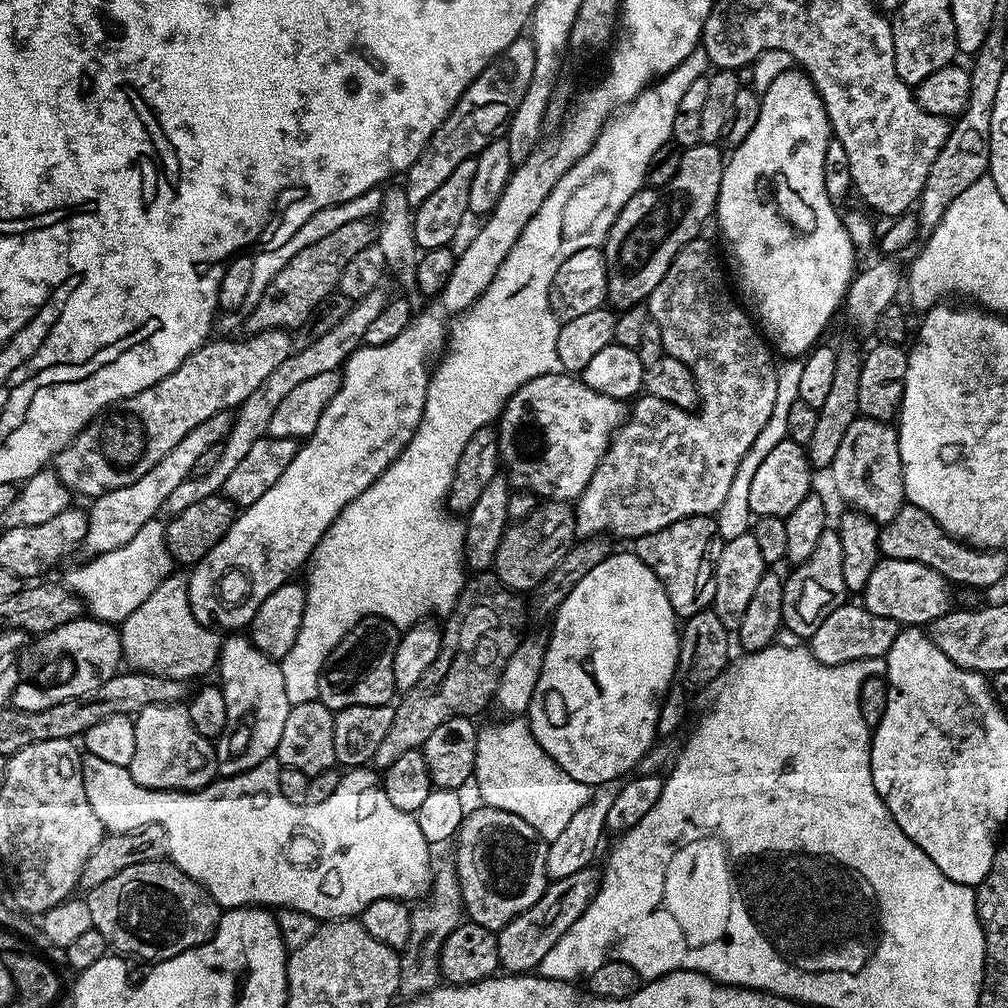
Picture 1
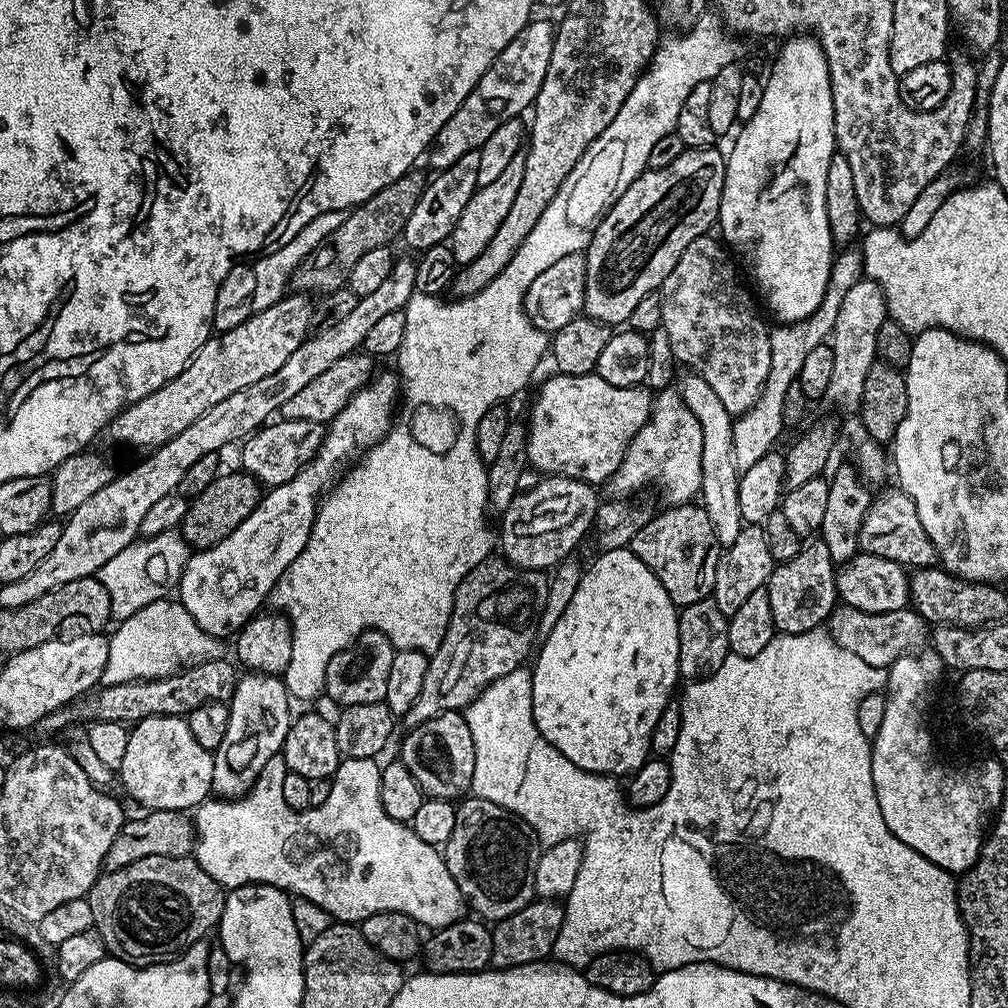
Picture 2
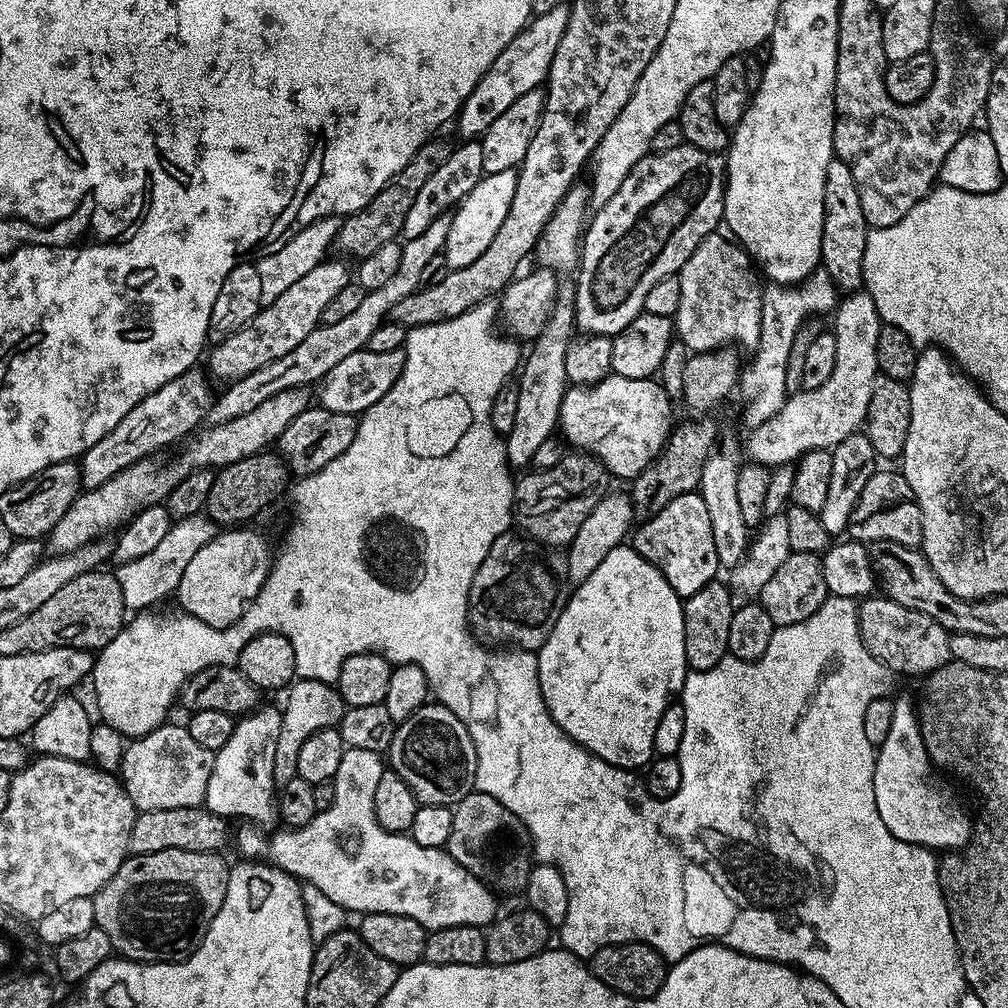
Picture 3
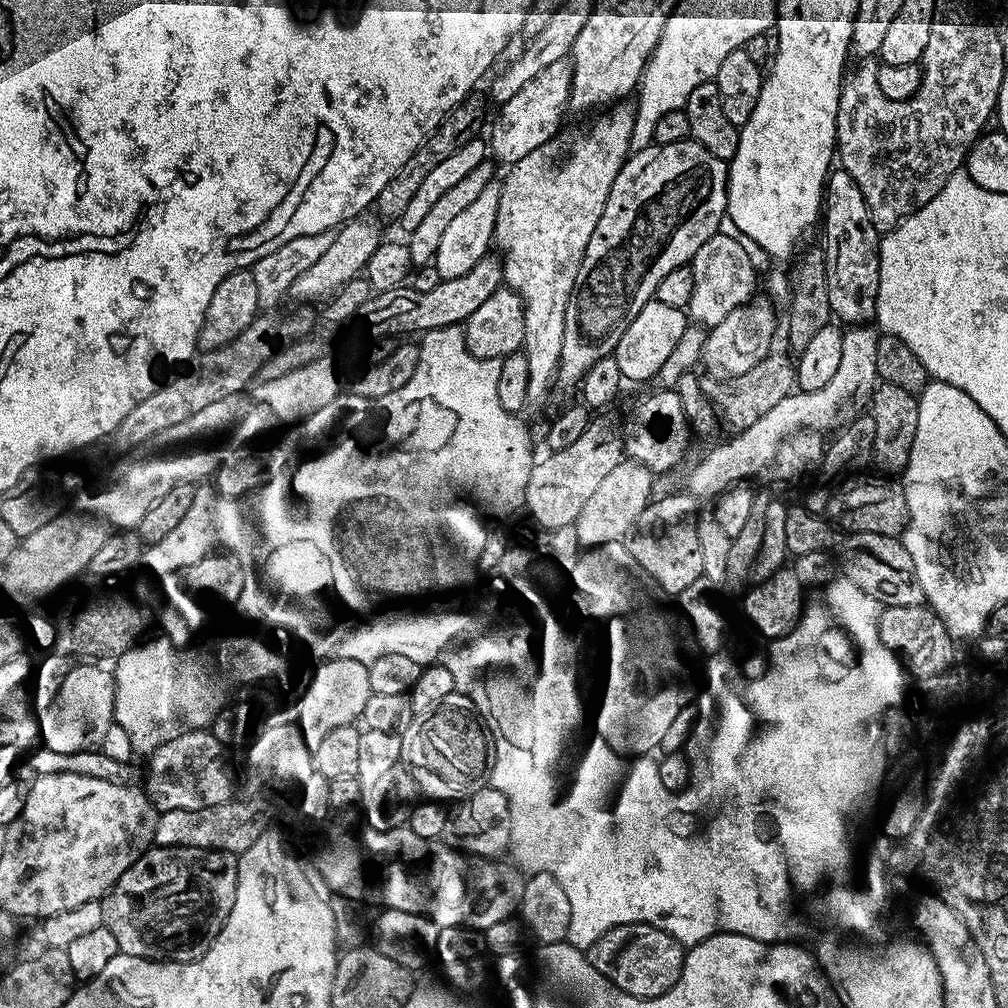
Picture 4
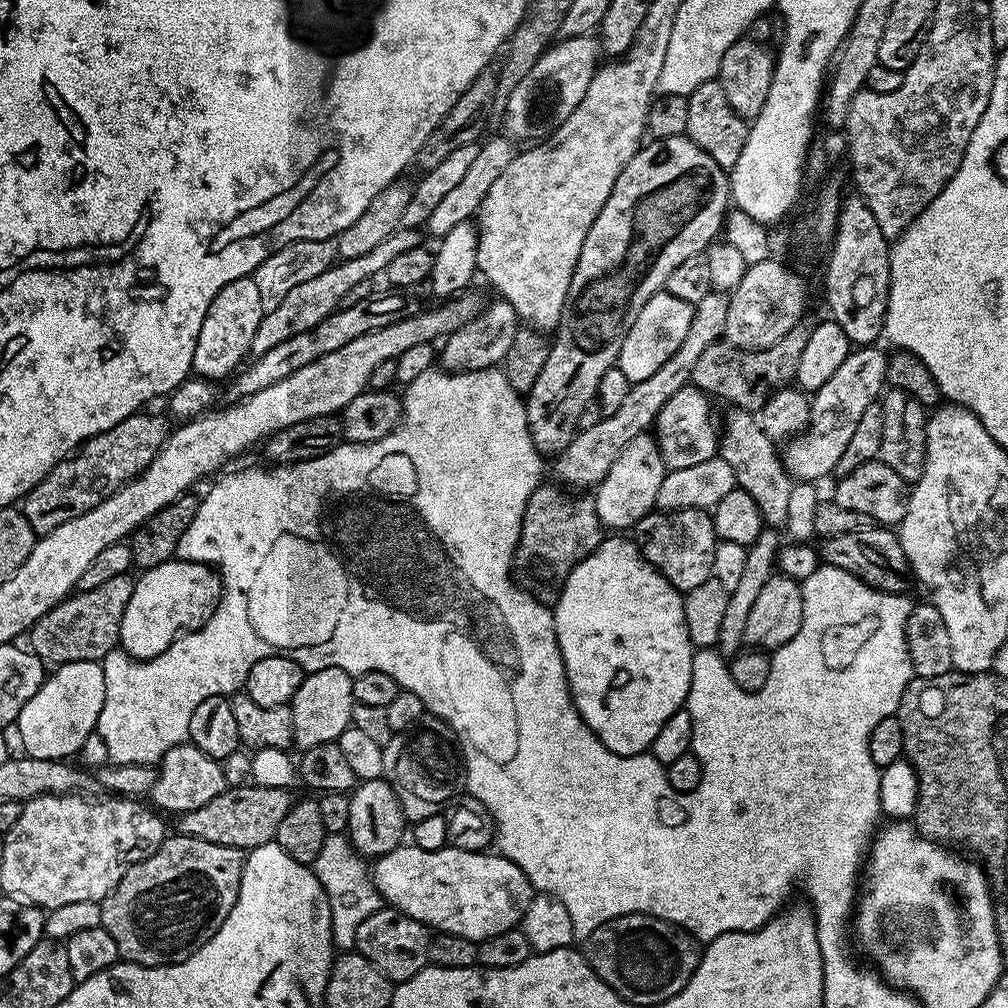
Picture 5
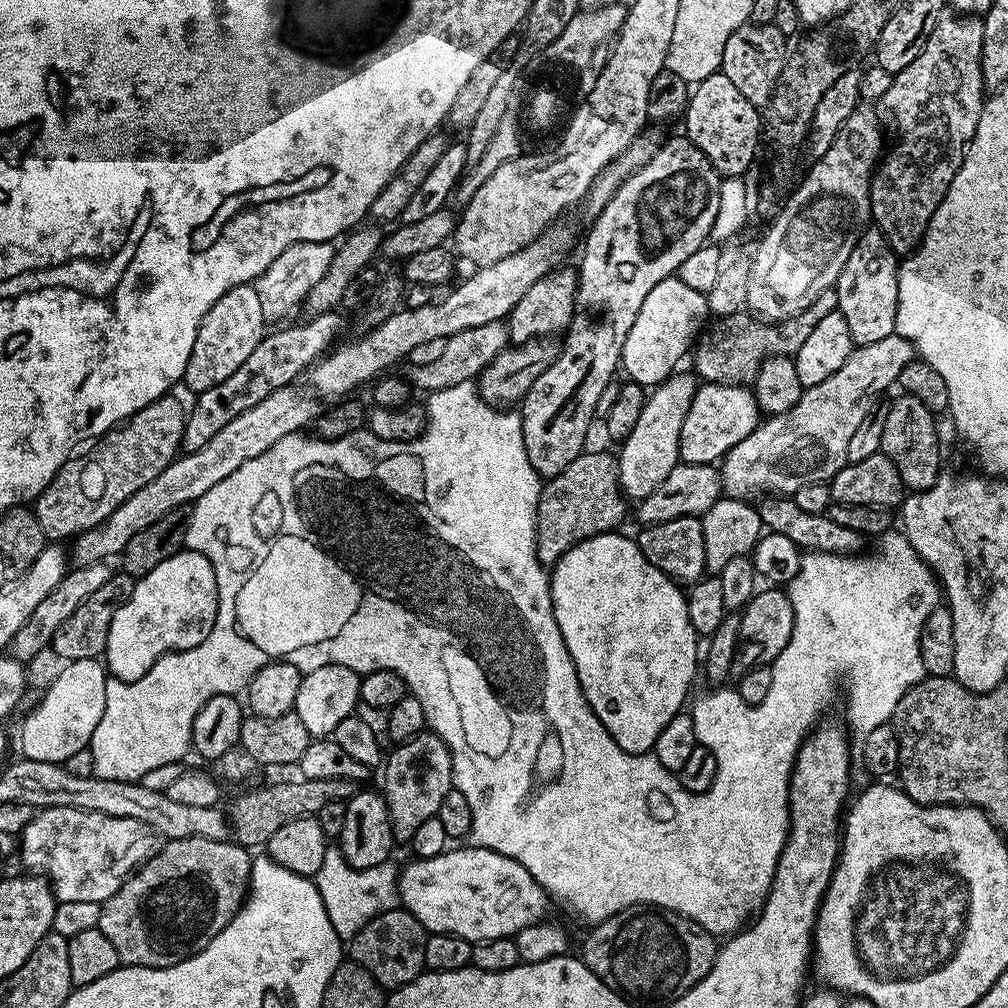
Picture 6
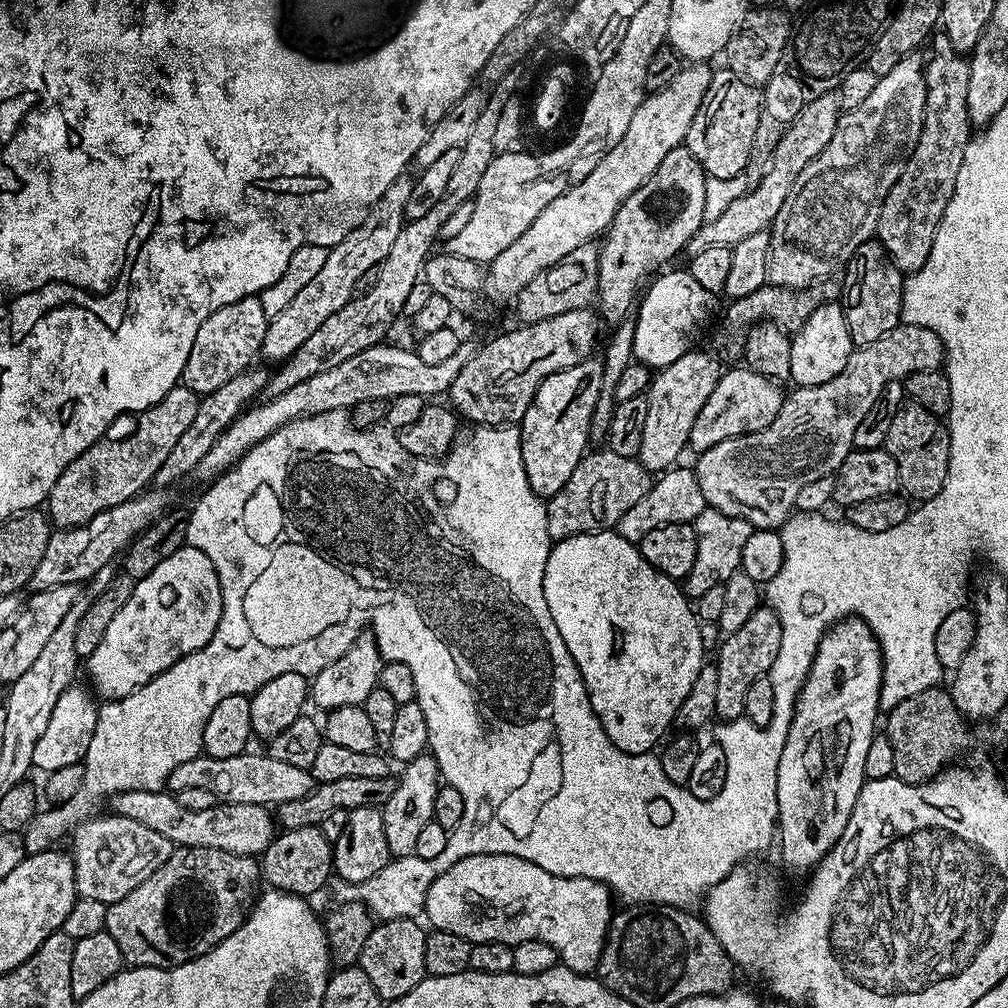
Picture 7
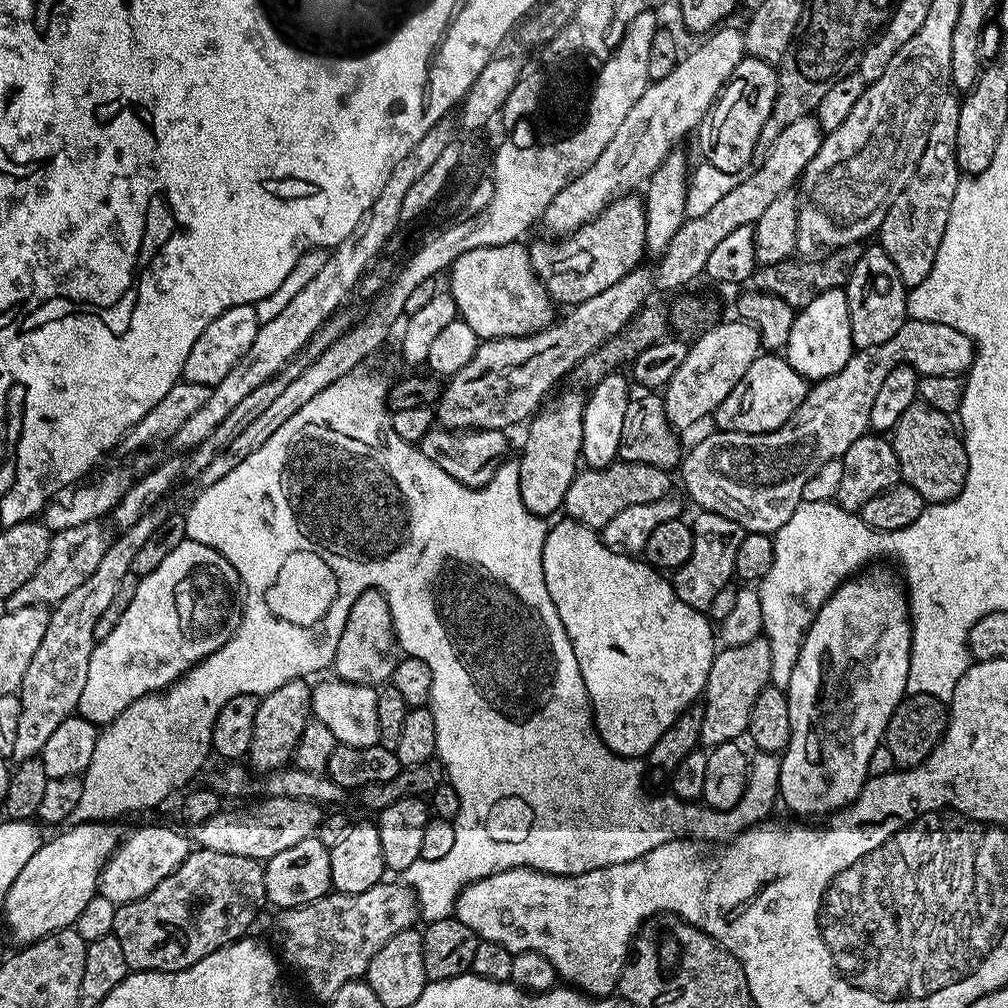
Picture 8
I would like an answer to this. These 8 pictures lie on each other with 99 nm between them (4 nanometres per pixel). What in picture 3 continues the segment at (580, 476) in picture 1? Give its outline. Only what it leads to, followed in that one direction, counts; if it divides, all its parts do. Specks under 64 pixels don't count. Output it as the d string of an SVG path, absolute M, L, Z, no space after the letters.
M615 374L608 376L602 382L598 382L592 388L569 387L565 391L560 406L559 431L563 439L573 444L573 449L581 453L595 456L607 470L609 477L625 482L636 479L642 470L651 466L652 461L660 455L668 438L672 434L674 421L672 421L673 401L666 394L656 378L624 378Z

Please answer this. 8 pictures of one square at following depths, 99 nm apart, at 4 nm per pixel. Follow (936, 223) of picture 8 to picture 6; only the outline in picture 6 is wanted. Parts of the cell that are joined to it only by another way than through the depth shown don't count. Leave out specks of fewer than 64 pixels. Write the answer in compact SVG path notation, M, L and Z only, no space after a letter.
M945 14L938 18L922 54L906 66L906 70L895 73L890 90L878 102L879 107L892 112L892 124L900 137L892 149L883 153L872 175L870 202L872 203L871 219L879 228L886 242L892 247L897 257L909 255L920 244L926 234L942 198L954 182L954 174L964 161L964 152L978 130L978 118L984 109L986 89L982 82L982 38L984 21L978 16L961 16Z

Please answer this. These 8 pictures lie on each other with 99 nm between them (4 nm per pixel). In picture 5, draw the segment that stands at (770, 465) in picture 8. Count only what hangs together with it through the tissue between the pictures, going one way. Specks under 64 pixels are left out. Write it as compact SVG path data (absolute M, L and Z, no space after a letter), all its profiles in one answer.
M860 346L849 351L846 362L842 362L842 366L838 366L838 370L834 370L831 378L811 397L807 428L799 435L793 435L787 441L788 449L785 452L783 449L782 452L784 468L789 476L800 482L820 482L823 476L833 475L836 472L838 458L842 458L842 454L846 451L850 437L853 436L866 406L877 403L878 397L885 391L888 356L880 353L878 349L879 347L876 346Z

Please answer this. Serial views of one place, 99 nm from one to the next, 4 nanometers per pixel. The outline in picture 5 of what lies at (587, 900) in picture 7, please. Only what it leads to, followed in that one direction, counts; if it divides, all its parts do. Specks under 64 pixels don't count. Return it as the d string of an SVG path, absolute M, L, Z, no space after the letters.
M401 846L388 853L383 861L384 884L382 880L379 885L380 895L391 907L405 912L410 918L436 932L458 934L477 942L494 938L494 934L502 934L519 925L520 919L526 914L526 906L530 906L534 889L517 864L502 855L491 856L490 853L488 850L467 852L451 846L427 852L415 846Z

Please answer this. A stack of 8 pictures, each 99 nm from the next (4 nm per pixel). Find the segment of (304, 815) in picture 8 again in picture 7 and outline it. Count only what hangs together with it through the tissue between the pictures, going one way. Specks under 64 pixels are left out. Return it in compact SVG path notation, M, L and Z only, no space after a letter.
M126 790L111 797L111 804L115 815L130 818L149 830L158 830L162 838L170 838L173 846L181 848L213 848L259 857L278 832L278 825L268 808L217 802L210 810L186 810L186 806L178 803L175 795L167 790Z

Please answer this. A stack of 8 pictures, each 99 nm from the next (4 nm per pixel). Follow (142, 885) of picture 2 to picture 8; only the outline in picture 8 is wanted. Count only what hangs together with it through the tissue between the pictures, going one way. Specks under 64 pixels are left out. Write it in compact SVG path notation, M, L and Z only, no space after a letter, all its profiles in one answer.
M196 848L188 855L186 862L182 862L182 866L178 866L172 874L167 875L166 878L162 878L162 882L158 882L158 886L154 886L154 890L150 890L150 894L146 894L146 898L138 898L138 902L121 904L117 907L116 913L114 914L112 935L116 936L119 944L122 945L122 954L126 958L129 969L138 972L177 972L178 970L186 970L190 966L194 966L194 962L206 958L206 954L214 954L214 950L218 950L227 944L233 944L236 940L241 939L247 933L244 931L255 922L256 915L263 908L266 908L267 899L264 864L261 861L239 856L238 854L222 854L222 850Z

